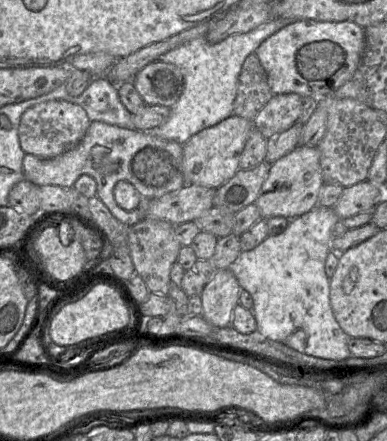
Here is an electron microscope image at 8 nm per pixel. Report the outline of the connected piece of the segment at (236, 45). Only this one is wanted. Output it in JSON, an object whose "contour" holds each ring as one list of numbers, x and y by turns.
{"contour":[[272,19,249,32,230,35,215,44,209,43,205,36,200,37,163,55,162,61,181,70,184,88,177,102,170,108,168,119,162,125,145,132,183,145,194,134,233,115,238,77,244,61,255,53,263,41,290,22,292,21]]}

